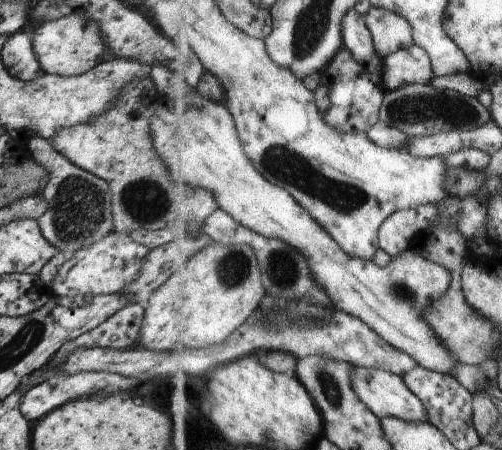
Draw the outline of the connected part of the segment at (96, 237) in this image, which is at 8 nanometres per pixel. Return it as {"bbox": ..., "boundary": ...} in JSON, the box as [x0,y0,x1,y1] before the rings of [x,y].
{"bbox":[28,136,115,253],"boundary":[[[33,136],[28,141],[28,148],[31,158],[38,164],[43,164],[51,174],[42,194],[47,202],[47,211],[39,216],[37,222],[43,238],[53,248],[61,252],[76,253],[103,240],[104,236],[109,236],[111,232],[115,232],[111,194],[109,184],[105,180],[71,164],[65,156],[53,149],[52,142],[47,138]]]}

